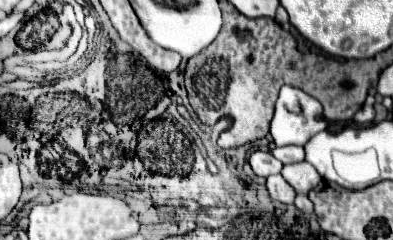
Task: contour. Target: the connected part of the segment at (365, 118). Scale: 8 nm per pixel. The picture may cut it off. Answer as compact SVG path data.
M364 104L364 106L354 114L352 120L354 120L356 124L360 124L360 126L364 126L364 124L372 124L372 122L374 122L374 106Z

